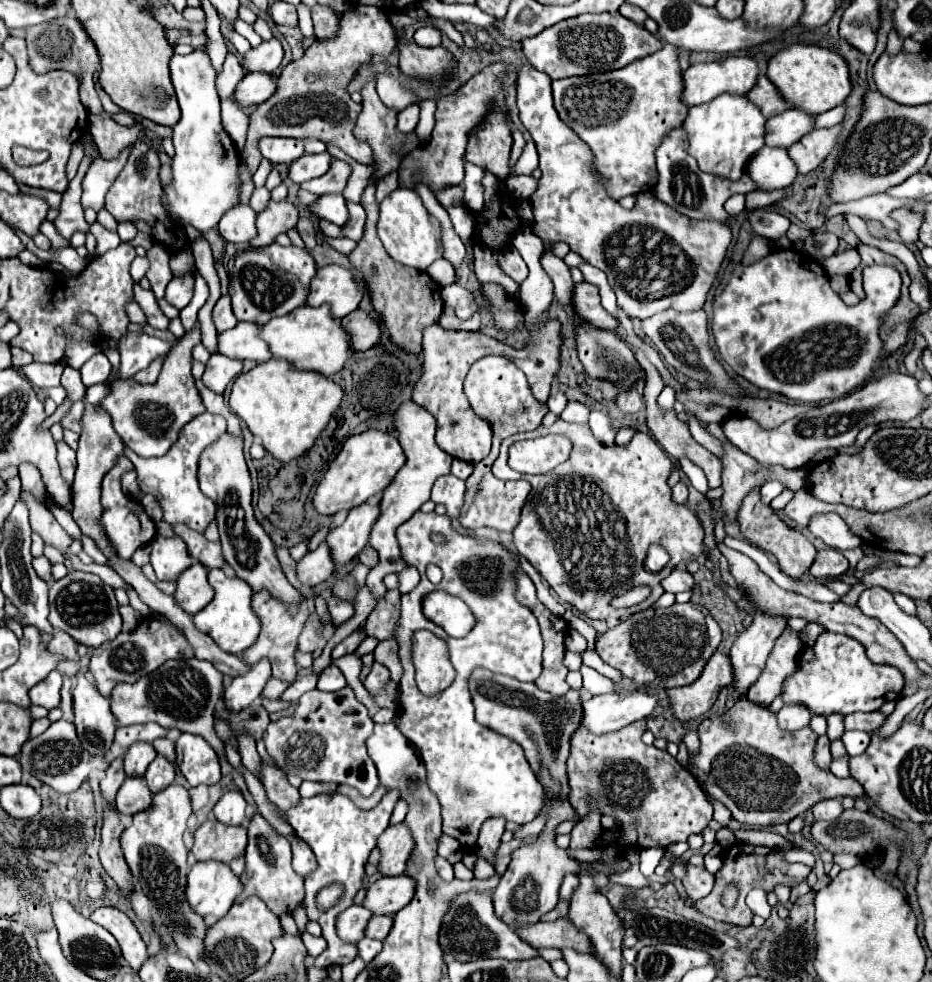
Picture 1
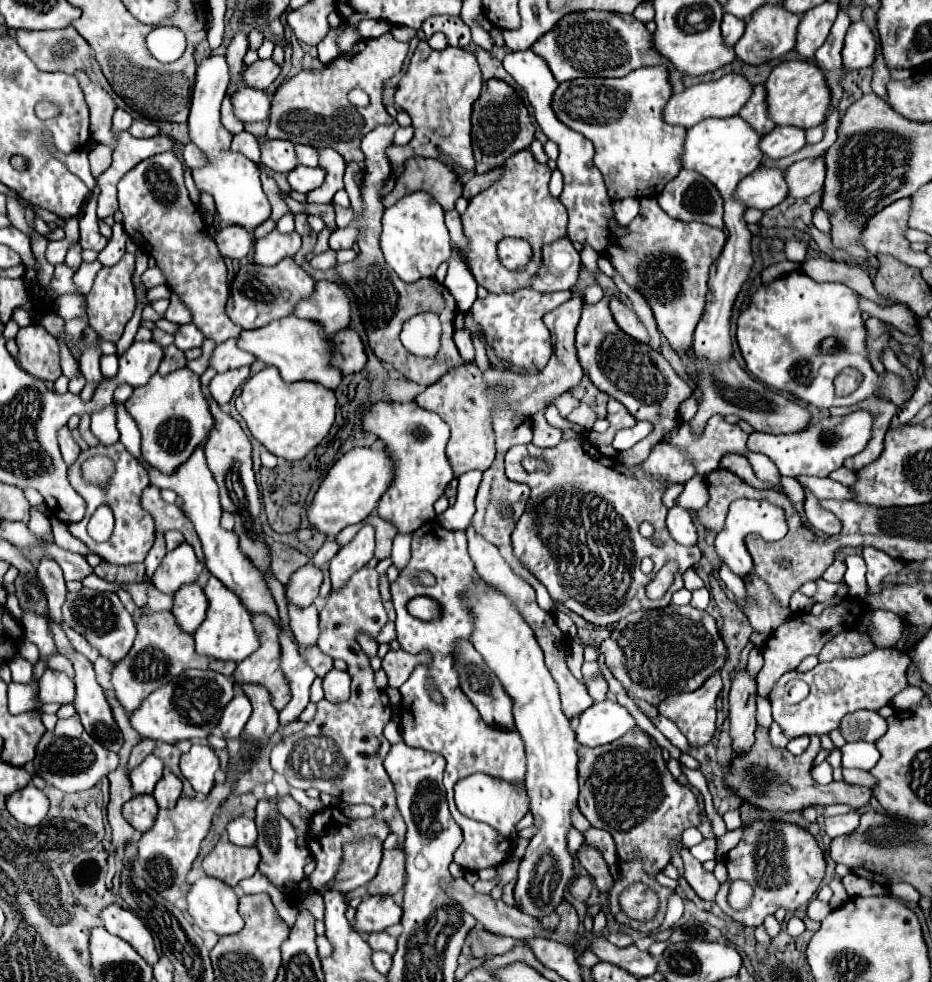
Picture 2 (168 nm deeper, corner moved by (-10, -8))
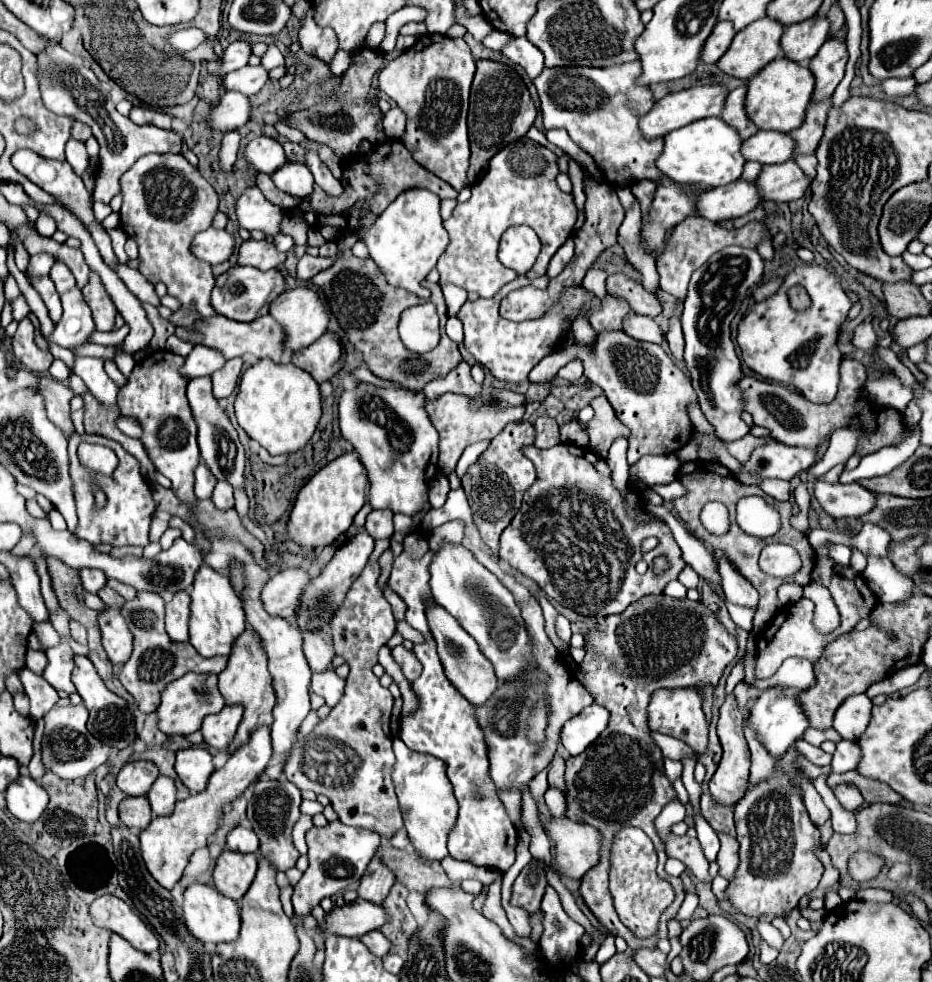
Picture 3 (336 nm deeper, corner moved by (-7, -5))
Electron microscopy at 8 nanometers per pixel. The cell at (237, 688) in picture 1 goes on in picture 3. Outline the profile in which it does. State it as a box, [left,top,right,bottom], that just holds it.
[200,706,242,750]

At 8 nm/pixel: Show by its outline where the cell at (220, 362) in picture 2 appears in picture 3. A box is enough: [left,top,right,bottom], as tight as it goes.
[180,346,226,380]

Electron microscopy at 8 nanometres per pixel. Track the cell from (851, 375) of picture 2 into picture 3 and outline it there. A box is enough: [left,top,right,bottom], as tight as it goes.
[738,358,906,456]

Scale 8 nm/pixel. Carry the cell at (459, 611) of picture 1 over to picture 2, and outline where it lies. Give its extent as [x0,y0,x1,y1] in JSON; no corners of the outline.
[407,597,441,621]

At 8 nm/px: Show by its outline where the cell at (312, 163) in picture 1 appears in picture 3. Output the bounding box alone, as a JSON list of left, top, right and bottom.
[272,162,314,198]

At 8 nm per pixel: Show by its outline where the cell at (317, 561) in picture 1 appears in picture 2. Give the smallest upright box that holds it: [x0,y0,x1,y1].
[285,563,323,607]

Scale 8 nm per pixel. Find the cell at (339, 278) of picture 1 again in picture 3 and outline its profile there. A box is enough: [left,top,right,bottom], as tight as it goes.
[268,286,328,352]

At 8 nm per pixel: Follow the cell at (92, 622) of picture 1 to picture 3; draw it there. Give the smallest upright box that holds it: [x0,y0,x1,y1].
[98,608,132,666]

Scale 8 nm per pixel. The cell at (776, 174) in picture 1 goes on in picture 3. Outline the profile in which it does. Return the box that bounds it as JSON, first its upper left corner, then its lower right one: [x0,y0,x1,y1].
[696,182,760,222]

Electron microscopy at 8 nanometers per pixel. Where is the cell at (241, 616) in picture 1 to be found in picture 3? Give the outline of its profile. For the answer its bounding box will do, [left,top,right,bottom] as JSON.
[190,566,246,658]

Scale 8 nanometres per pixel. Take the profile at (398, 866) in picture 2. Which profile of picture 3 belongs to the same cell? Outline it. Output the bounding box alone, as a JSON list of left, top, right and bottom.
[358,858,396,904]

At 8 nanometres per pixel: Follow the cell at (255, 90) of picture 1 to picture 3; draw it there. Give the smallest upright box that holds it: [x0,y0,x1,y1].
[208,92,250,132]

